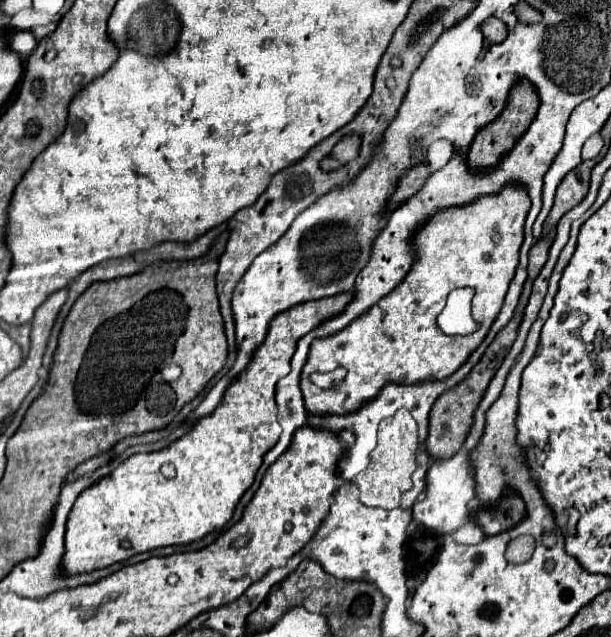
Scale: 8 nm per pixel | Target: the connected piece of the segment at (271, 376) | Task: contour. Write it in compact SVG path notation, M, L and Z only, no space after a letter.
M351 292L337 294L325 300L313 300L305 304L297 304L275 316L269 324L267 336L263 344L257 348L257 354L251 356L247 368L229 384L221 404L213 410L213 414L203 416L197 424L179 440L169 444L157 452L137 452L123 460L109 476L103 476L93 486L85 488L67 522L65 534L65 558L63 570L67 574L85 574L99 570L103 566L111 566L115 562L123 562L139 552L149 552L153 548L177 546L201 540L205 534L225 526L245 490L253 484L255 472L263 462L263 454L267 454L281 436L281 426L277 422L277 404L275 404L275 386L277 382L289 374L289 364L295 354L295 346L301 336L311 332L325 320L341 314L345 306L353 300Z

